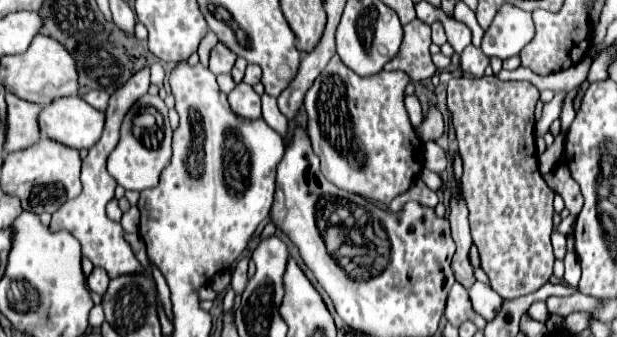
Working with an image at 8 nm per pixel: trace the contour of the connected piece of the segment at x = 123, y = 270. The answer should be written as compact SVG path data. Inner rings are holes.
M149 66L141 68L121 88L117 88L111 94L109 106L105 110L105 130L103 130L103 136L101 136L101 140L95 146L89 148L89 154L87 154L87 158L83 160L83 166L81 166L83 192L75 200L69 200L67 204L63 204L53 214L53 220L51 220L51 228L55 228L55 230L69 230L79 240L83 254L93 262L93 266L105 268L109 278L115 278L115 276L127 274L127 272L143 270L141 264L137 262L137 258L133 256L129 244L123 240L121 224L109 220L107 214L105 214L105 206L113 198L113 192L115 192L117 187L117 182L111 180L111 174L105 170L105 160L111 154L111 148L115 148L115 144L119 142L119 124L123 122L123 116L127 114L127 108L131 108L131 104L149 90L149 86L151 86L149 76L151 76L149 74Z

